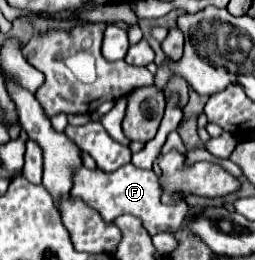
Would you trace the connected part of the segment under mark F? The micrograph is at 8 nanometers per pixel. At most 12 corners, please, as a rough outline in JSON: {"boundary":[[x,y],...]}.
{"boundary":[[82,167],[70,195],[104,221],[128,215],[156,235],[186,225],[188,205],[160,203],[154,171]]}

